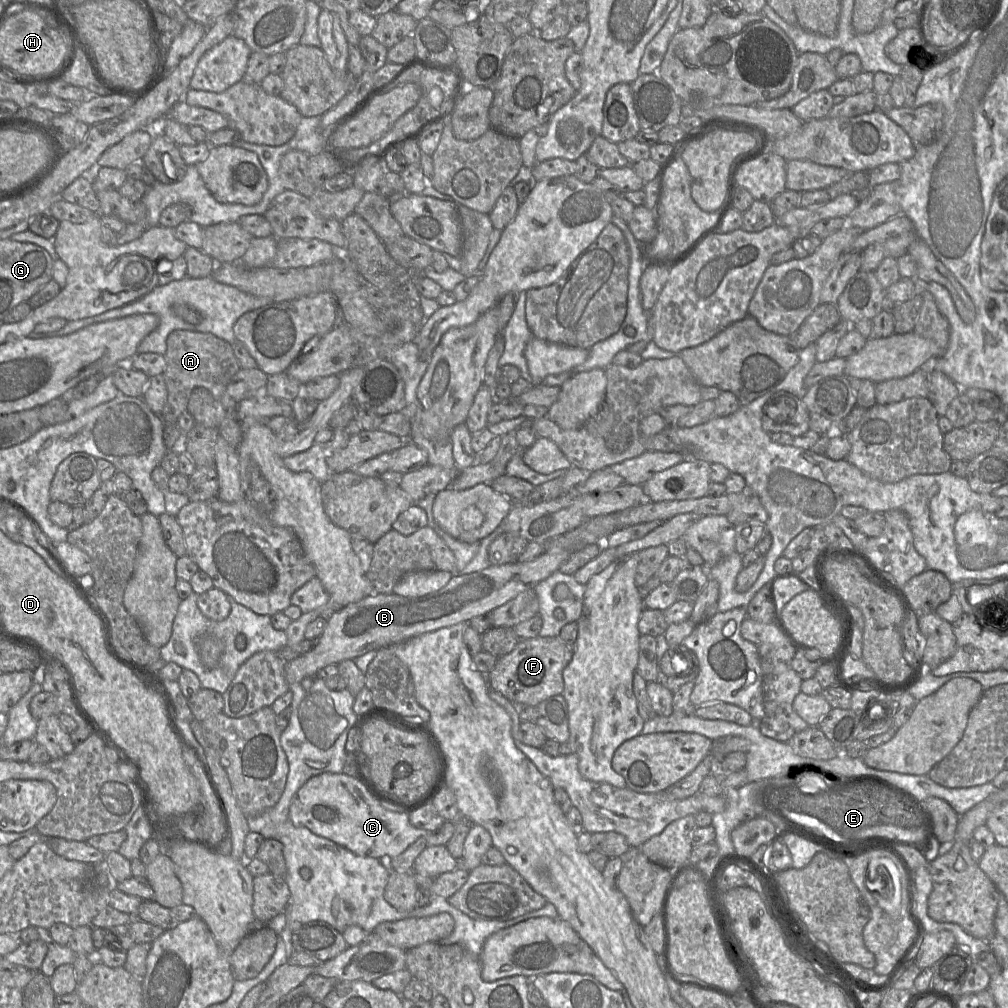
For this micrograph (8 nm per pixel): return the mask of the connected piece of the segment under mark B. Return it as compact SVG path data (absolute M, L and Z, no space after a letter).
M579 544L564 549L545 551L544 554L529 562L514 562L489 567L470 574L454 575L440 590L420 596L404 597L396 594L372 594L358 602L351 603L327 618L323 633L318 638L317 645L309 652L289 661L285 665L285 678L289 688L300 685L302 681L312 679L316 672L327 665L338 664L343 660L353 660L369 651L378 651L383 647L403 642L412 637L449 627L460 622L469 622L473 617L491 612L515 598L518 594L533 589L539 582L557 572L569 556L586 546Z

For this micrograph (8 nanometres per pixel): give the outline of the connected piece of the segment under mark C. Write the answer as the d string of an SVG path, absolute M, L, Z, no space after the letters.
M325 772L311 777L293 796L289 818L296 827L306 827L317 836L327 838L356 855L388 861L403 853L419 837L426 836L425 830L414 827L409 821L411 812L384 801L361 778L345 773Z

